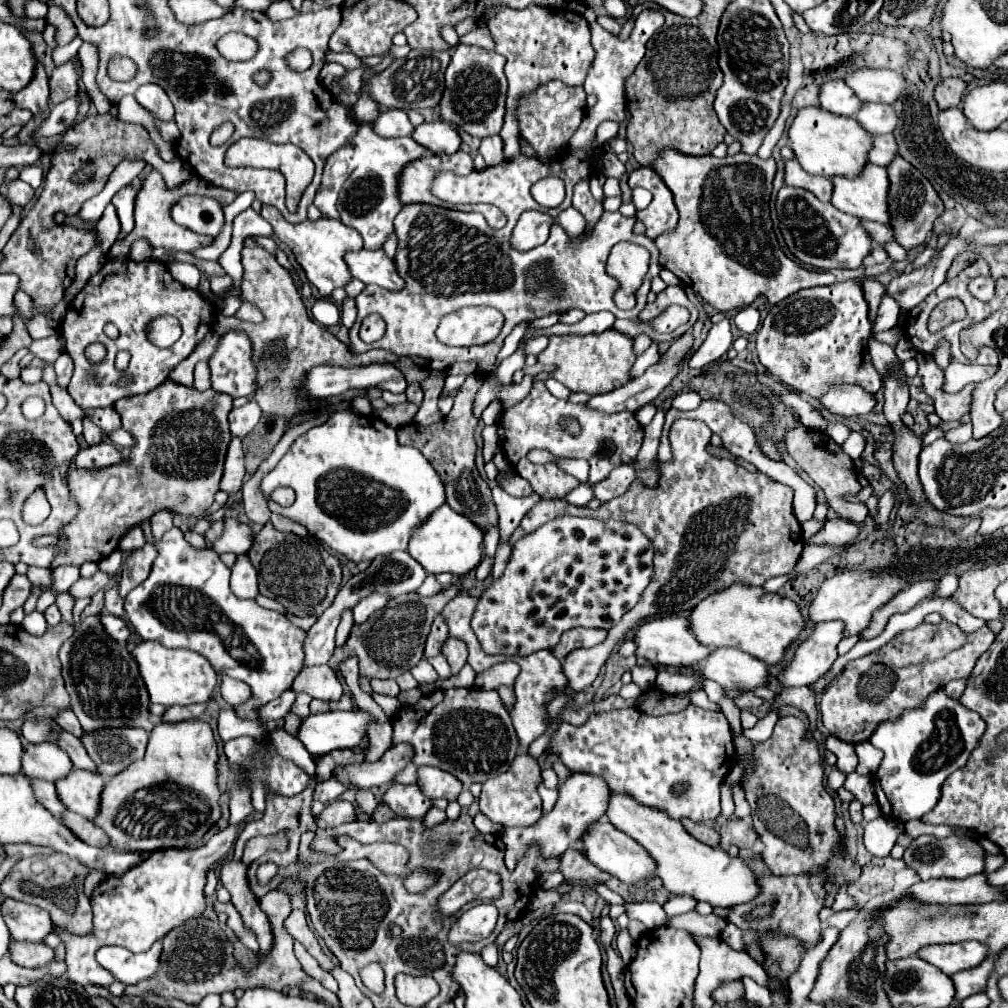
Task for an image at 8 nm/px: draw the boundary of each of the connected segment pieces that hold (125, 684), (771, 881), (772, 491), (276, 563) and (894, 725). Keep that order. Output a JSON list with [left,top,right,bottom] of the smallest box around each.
[[59,614,153,732],[727,874,825,946],[521,420,803,692],[249,522,341,616],[871,690,983,822]]

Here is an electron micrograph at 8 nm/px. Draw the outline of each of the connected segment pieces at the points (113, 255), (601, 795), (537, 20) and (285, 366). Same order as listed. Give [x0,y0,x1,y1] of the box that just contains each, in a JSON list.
[[109,170,237,260],[503,772,609,870],[487,8,595,160],[235,238,429,418]]

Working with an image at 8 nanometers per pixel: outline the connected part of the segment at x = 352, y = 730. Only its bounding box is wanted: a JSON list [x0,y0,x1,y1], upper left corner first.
[297,708,375,756]

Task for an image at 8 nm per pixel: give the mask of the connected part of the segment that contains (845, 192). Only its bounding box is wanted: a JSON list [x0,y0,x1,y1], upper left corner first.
[831,164,889,224]

